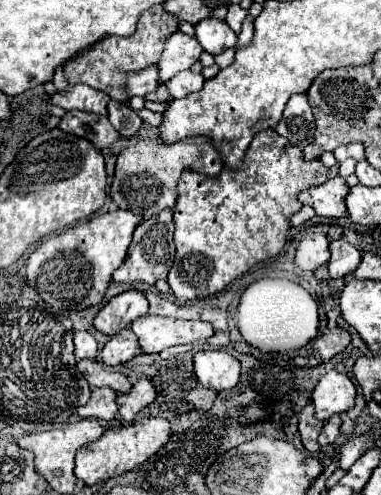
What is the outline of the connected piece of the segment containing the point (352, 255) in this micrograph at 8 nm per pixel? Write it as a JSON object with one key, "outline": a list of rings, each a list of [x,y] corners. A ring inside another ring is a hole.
{"outline":[[[343,239],[331,241],[329,249],[331,249],[331,259],[327,267],[329,267],[329,275],[335,279],[351,275],[361,261],[361,251]]]}

